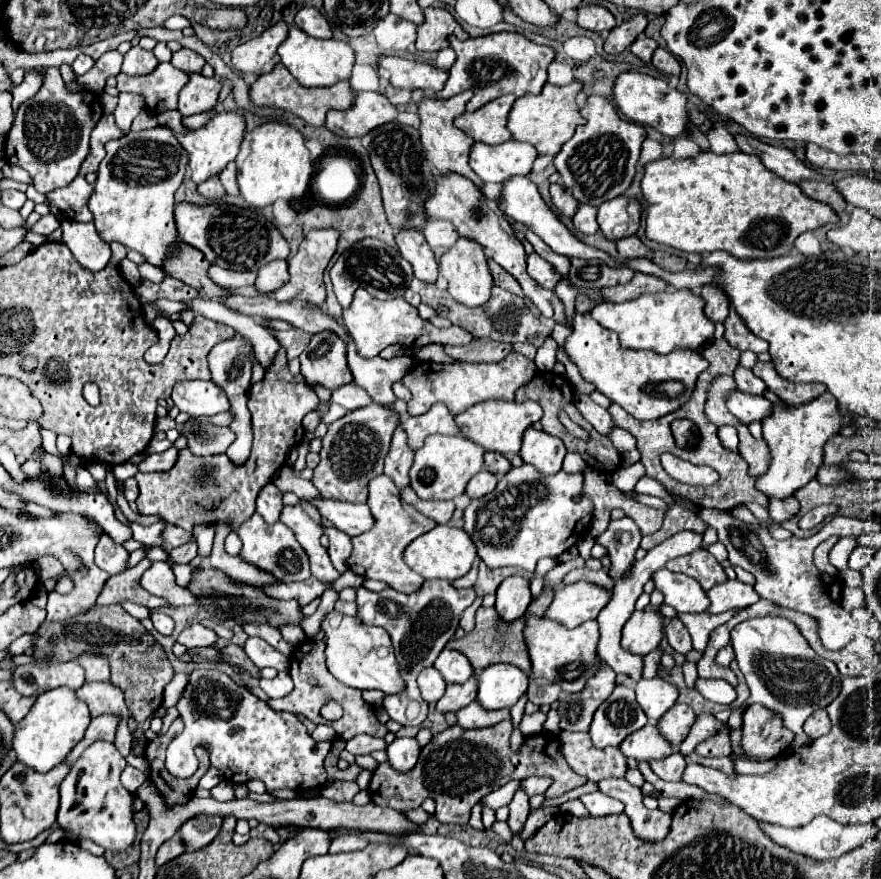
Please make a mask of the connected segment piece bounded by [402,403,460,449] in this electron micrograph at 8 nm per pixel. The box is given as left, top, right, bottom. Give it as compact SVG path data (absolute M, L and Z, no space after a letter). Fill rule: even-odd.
M444 403L432 405L432 409L420 417L408 417L402 421L404 431L408 433L408 445L412 449L420 449L424 445L424 439L434 433L444 435L458 435L460 429L454 423L454 415L448 411Z

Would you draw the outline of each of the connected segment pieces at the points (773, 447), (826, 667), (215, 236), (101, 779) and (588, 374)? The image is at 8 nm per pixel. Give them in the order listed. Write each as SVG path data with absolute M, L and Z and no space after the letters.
M824 393L822 397L818 397L818 399L814 399L806 405L800 405L800 407L788 407L788 405L778 407L778 405L774 405L772 417L764 419L764 423L762 423L763 439L768 443L768 449L770 449L770 465L768 465L766 473L756 479L756 489L760 493L764 493L768 499L772 499L772 497L774 499L786 499L786 497L790 497L796 489L804 487L808 481L812 481L816 477L816 471L818 471L818 467L822 463L822 457L824 457L824 443L832 435L838 435L842 427L852 427L852 425L854 425L852 417L842 415L838 411L838 403L830 393Z
M754 617L732 629L732 647L740 671L750 687L748 703L762 703L764 707L780 713L784 725L794 731L791 749L799 748L810 739L804 735L802 725L816 709L826 707L840 693L840 673L836 665L820 657L798 631L798 627L784 617Z
M182 201L174 205L174 213L180 241L202 251L212 265L232 271L258 271L262 265L290 255L290 245L282 233L254 209L242 209L236 205L230 205L228 209L226 203L192 205Z
M106 741L92 743L76 761L64 783L60 785L60 811L58 825L72 831L78 837L92 839L104 849L124 851L132 845L136 837L136 825L133 821L132 797L120 785L120 773L126 767L120 751Z
M576 313L572 335L564 351L578 365L582 377L596 385L600 393L624 407L636 419L660 419L680 409L692 395L698 375L708 369L708 361L694 349L676 349L668 355L654 351L628 351L620 347L616 333L598 325L590 313Z

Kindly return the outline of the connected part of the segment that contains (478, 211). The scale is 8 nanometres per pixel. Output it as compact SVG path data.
M452 173L452 175L438 175L436 177L436 193L426 201L426 213L428 213L428 217L434 217L434 219L448 219L448 221L452 221L456 231L460 233L460 237L466 237L470 241L480 243L484 249L490 249L494 261L500 267L504 267L520 283L524 295L540 309L540 313L546 319L552 319L554 323L560 323L560 325L570 325L566 321L564 305L558 299L558 295L554 291L540 289L540 285L536 285L536 281L532 281L532 277L528 277L524 247L516 239L514 229L510 227L510 223L504 217L504 211L498 207L498 203L494 199L484 197L480 193L480 189L470 179L466 179L462 175L456 175L456 173Z

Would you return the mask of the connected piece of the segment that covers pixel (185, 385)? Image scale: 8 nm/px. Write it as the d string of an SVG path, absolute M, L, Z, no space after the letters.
M180 381L174 387L172 393L174 405L192 415L216 415L222 411L228 411L228 397L226 393L216 387L212 381Z

